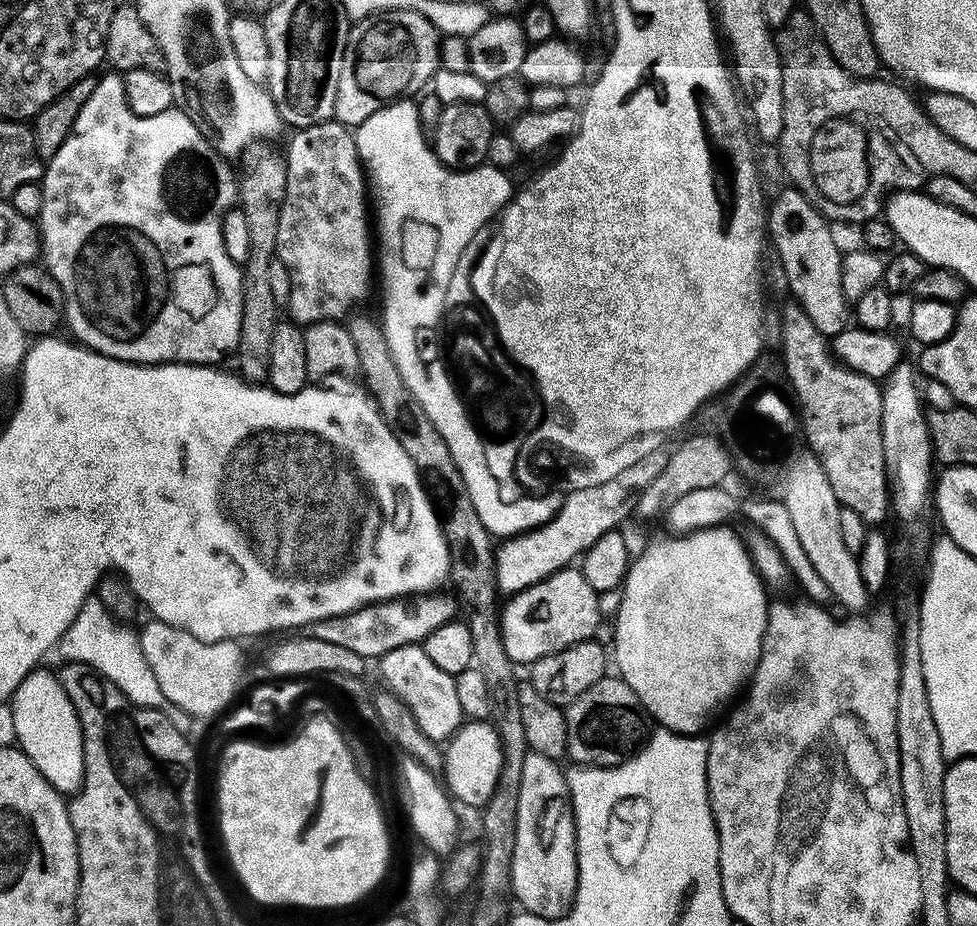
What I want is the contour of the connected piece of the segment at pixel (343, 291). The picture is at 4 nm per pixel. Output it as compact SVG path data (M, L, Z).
M335 118L323 120L314 126L297 128L291 133L292 141L288 144L288 152L284 156L286 166L286 186L284 187L284 201L278 214L278 242L275 255L282 262L282 266L289 271L290 296L286 305L291 319L301 326L319 324L321 320L340 322L353 311L355 304L360 304L368 296L368 287L374 284L374 236L370 231L370 200L366 195L366 173L360 163L358 146L353 129L347 124L339 124Z

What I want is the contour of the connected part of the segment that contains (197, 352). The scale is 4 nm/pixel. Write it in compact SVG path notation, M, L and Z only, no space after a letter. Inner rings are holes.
M112 74L116 76L100 76L94 86L94 94L90 94L90 98L86 98L86 106L82 106L82 110L78 110L78 118L74 121L74 130L70 130L70 138L66 138L66 142L62 142L62 146L58 149L58 154L54 154L51 160L47 161L40 189L42 190L42 210L38 217L38 227L40 230L40 251L42 253L43 267L48 269L48 273L54 278L54 282L58 282L58 286L62 290L62 298L64 299L64 315L63 323L68 324L68 328L73 332L71 335L83 347L92 349L93 352L101 352L103 356L111 356L116 360L132 361L133 364L200 364L215 365L227 354L233 347L234 349L240 343L240 323L242 322L242 268L241 265L235 264L228 253L226 246L223 245L223 230L221 228L222 209L225 207L224 200L219 196L220 188L235 189L238 184L237 173L232 173L232 168L225 157L220 156L210 146L210 142L202 134L202 130L198 130L198 126L194 126L194 122L190 122L190 118L186 113L181 112L179 108L173 106L167 108L162 114L154 114L153 116L139 116L134 114L134 110L130 110L130 106L126 102L126 94L124 93L124 77L120 74ZM172 188L177 188L180 192L189 192L192 196L176 196L172 200Z

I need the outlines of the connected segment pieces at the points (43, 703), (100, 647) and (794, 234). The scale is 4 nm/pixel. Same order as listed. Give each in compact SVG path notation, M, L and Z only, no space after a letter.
M37 666L22 678L22 682L16 688L16 692L11 698L12 707L12 732L16 735L15 743L20 751L25 752L34 762L37 770L44 775L57 790L64 790L68 783L73 786L81 783L84 774L84 735L80 729L80 719L76 713L75 706L70 702L70 698L64 689L63 679L56 676L45 666Z
M92 598L81 608L67 634L60 641L58 650L67 661L86 664L97 670L116 688L122 690L124 696L132 703L147 708L161 707L165 698L158 684L155 667L145 658L139 635L129 628L126 624L119 625L105 604Z
M785 186L776 197L771 197L766 208L766 236L776 247L776 252L780 255L780 268L784 271L784 276L788 279L788 288L792 291L791 299L806 310L806 318L818 326L818 330L823 336L837 336L844 328L850 324L850 300L843 294L842 286L842 249L836 245L836 236L832 233L829 221L819 208L814 207L803 194L791 186Z

